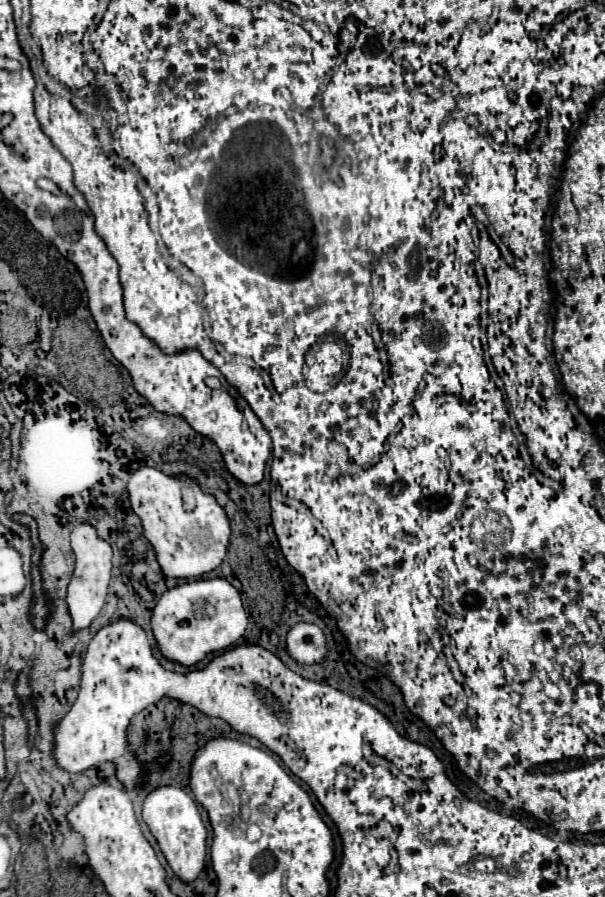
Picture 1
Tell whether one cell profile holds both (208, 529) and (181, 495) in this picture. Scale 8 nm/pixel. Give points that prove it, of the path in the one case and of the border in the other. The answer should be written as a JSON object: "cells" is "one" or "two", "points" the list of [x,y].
{"cells":"one","points":[[186,523],[175,501]]}

